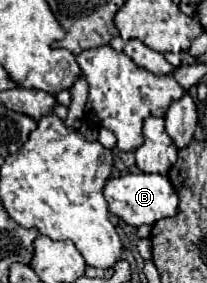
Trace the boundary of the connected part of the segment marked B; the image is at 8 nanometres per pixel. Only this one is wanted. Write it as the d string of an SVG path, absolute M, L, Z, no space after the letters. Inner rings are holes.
M127 174L121 178L111 178L105 184L105 200L109 204L109 212L131 226L151 226L161 218L179 214L179 194L169 182L169 178L159 174Z

